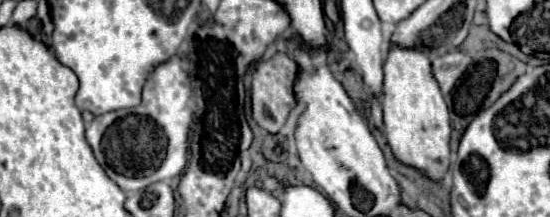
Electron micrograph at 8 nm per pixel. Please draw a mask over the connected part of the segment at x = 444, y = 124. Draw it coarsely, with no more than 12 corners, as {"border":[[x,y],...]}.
{"border":[[417,49],[385,61],[385,137],[403,165],[443,181],[449,111]]}

